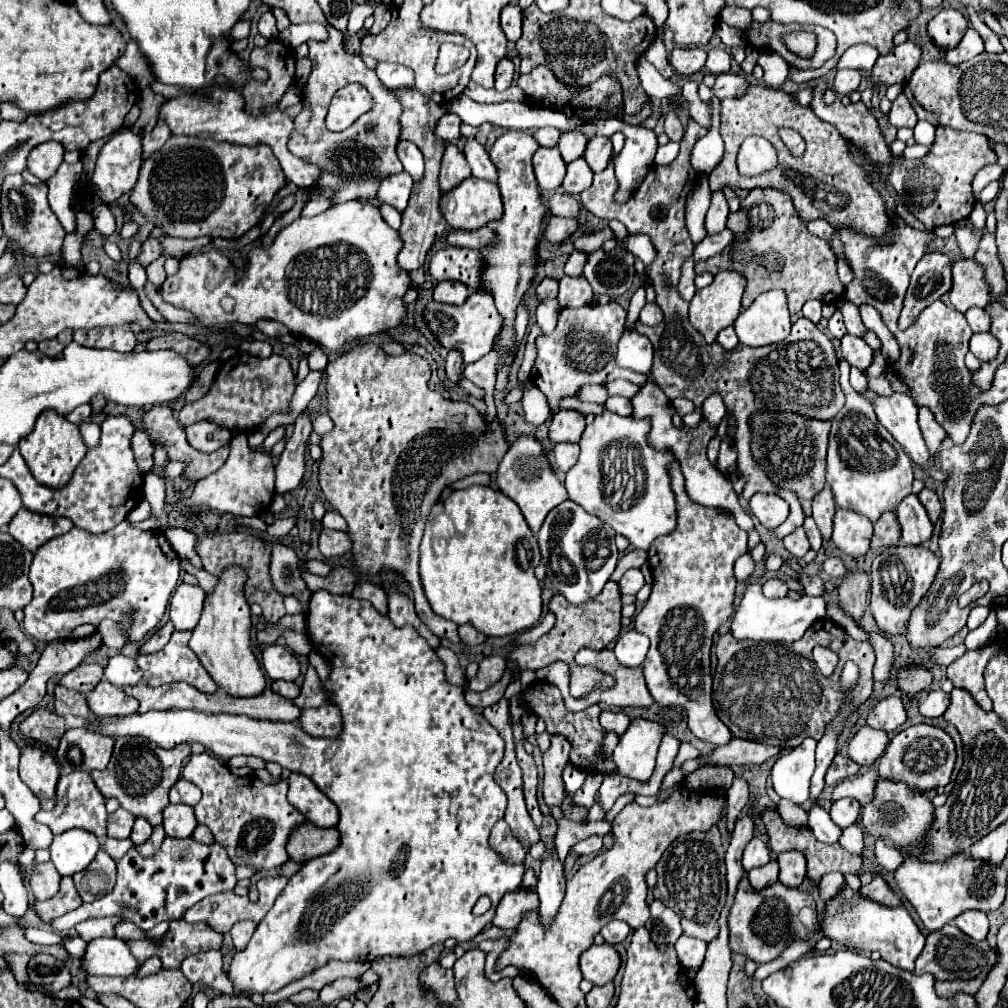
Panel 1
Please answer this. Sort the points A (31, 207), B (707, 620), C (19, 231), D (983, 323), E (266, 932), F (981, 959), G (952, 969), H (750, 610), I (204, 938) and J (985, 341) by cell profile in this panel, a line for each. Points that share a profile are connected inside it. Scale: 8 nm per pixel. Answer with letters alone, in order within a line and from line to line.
A C
B
D
E
F G
H
I
J

